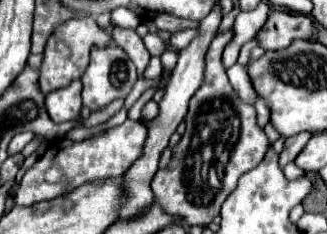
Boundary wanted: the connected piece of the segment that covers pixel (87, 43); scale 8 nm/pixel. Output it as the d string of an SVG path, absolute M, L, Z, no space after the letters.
M89 16L87 18L73 18L73 20L63 22L61 26L57 26L45 46L45 60L43 60L43 66L39 72L39 84L41 84L43 94L57 90L57 88L63 88L73 80L79 80L89 66L91 48L105 48L111 42L113 42L111 34L101 30L97 26L97 22Z

